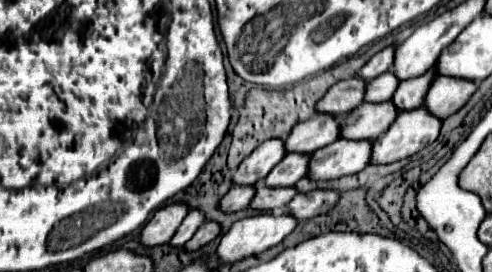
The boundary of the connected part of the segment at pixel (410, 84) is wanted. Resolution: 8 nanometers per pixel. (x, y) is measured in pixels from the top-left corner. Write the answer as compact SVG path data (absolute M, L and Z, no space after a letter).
M430 69L422 77L402 81L392 97L394 105L398 105L398 111L410 111L410 109L416 109L418 105L422 105L422 99L426 97L426 91L434 77L436 77L436 71Z

